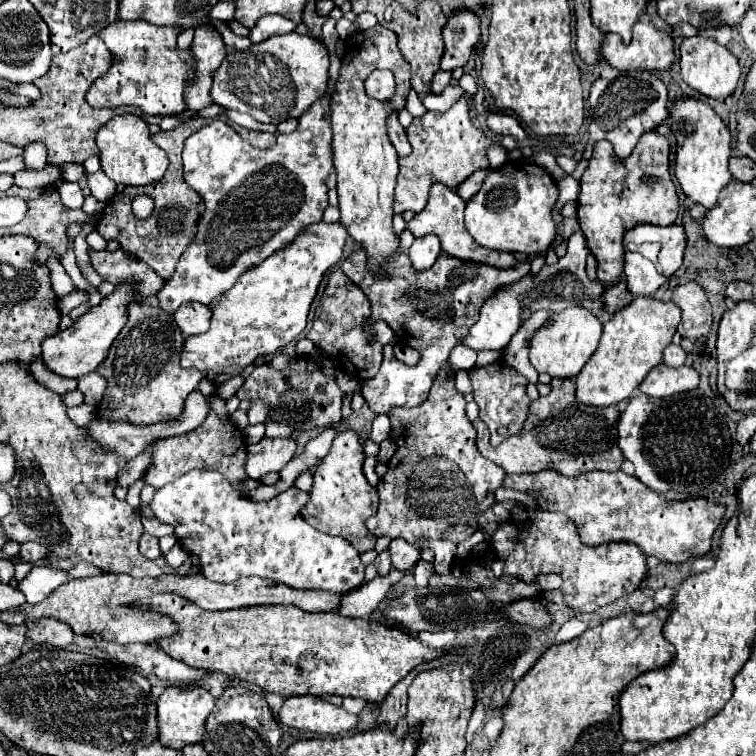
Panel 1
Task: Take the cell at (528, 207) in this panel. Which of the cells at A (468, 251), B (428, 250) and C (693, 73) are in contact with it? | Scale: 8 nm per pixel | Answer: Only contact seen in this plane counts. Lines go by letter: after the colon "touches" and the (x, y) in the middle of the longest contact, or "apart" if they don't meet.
A: touches (475, 240)
B: apart
C: apart

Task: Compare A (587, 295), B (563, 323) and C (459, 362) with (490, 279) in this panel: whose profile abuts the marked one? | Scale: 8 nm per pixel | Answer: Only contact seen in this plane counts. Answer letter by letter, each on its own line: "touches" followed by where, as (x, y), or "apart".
A: touches (487, 301)
B: apart
C: touches (451, 351)

